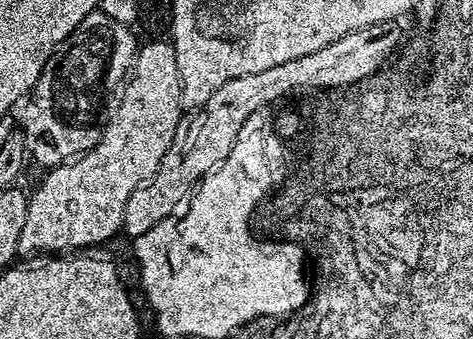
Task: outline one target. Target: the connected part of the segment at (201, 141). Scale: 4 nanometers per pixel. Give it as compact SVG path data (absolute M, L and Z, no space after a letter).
M352 30L330 45L312 54L304 54L304 58L280 62L280 66L272 66L272 70L260 70L260 74L244 74L244 78L232 78L232 82L224 82L224 86L220 86L220 90L216 90L216 94L212 94L212 98L208 98L202 107L183 115L172 138L172 146L168 146L168 154L164 154L156 174L132 190L132 198L128 198L124 224L128 232L130 228L129 235L139 236L152 230L152 226L161 220L171 219L183 201L193 193L198 181L214 171L223 157L229 154L241 128L251 123L256 106L264 105L265 100L270 100L270 97L276 96L288 85L343 84L349 80L366 78L366 72L370 72L374 64L381 60L384 50L383 35L370 35L374 34L366 30Z

